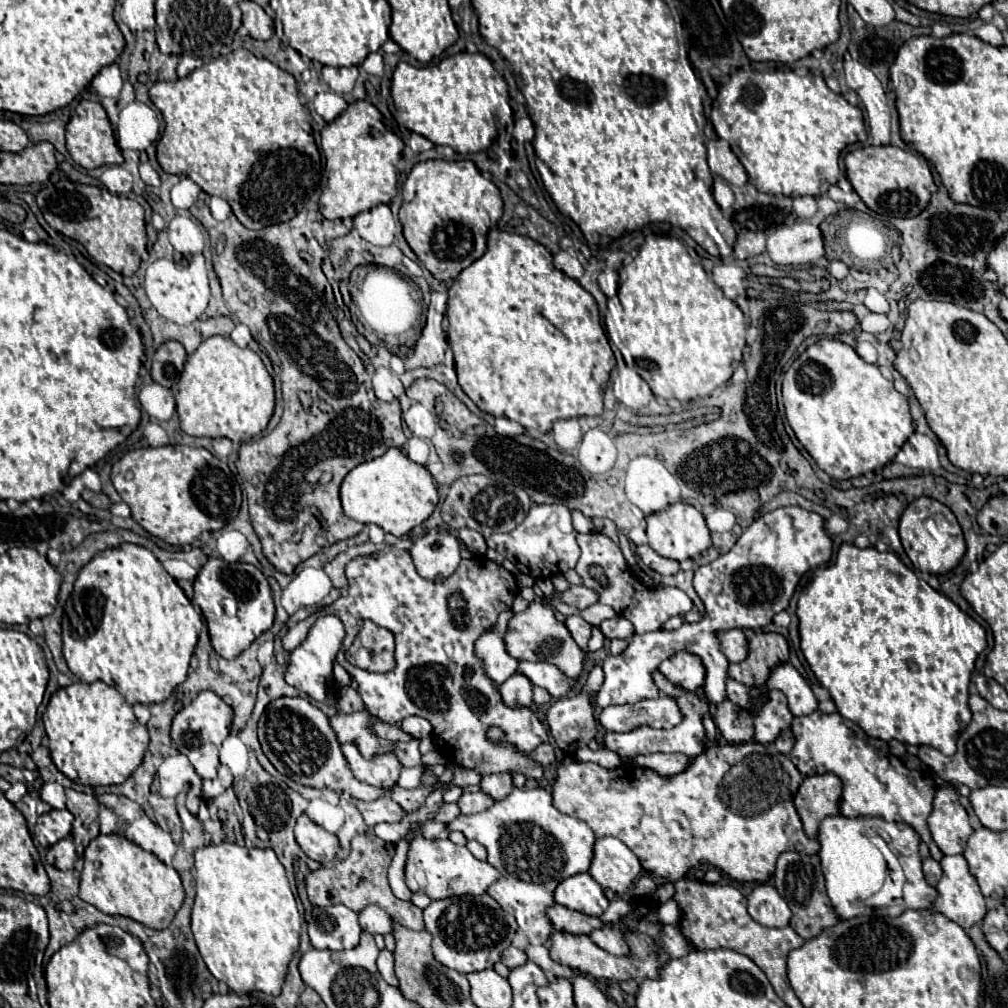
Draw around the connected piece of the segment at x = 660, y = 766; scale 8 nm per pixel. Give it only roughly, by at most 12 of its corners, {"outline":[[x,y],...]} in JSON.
{"outline":[[653,753],[635,759],[621,757],[623,763],[651,767],[659,775],[683,771],[689,757],[679,753]]}

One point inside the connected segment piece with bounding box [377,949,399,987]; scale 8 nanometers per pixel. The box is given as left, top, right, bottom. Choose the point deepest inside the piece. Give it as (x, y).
(385, 962)

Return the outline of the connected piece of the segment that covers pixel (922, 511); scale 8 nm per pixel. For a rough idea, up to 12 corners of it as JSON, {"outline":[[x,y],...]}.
{"outline":[[917,497],[899,537],[913,567],[943,575],[965,553],[947,505]]}

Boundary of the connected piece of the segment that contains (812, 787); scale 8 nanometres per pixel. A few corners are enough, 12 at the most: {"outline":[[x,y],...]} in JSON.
{"outline":[[833,773],[805,777],[795,809],[807,837],[839,813],[841,781]]}

